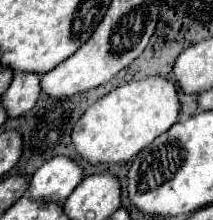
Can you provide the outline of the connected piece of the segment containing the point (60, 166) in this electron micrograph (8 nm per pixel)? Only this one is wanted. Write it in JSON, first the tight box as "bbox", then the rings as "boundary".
{"bbox":[27,156,83,204],"boundary":[[[57,156],[45,162],[45,166],[35,170],[27,188],[29,198],[59,204],[73,192],[73,188],[81,180],[83,180],[83,168],[65,156]]]}

